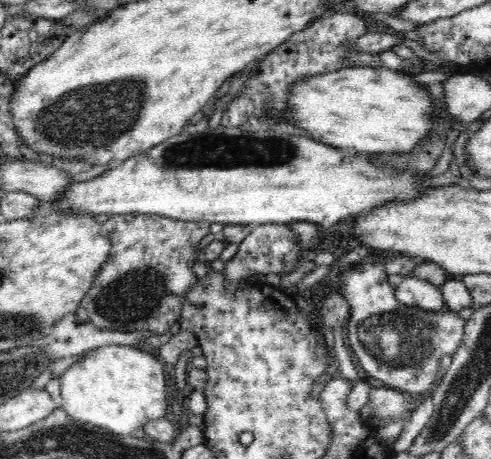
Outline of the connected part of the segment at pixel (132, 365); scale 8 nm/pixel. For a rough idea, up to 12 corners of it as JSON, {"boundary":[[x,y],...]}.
{"boundary":[[107,345],[59,377],[61,408],[164,443],[178,426],[161,361]]}

